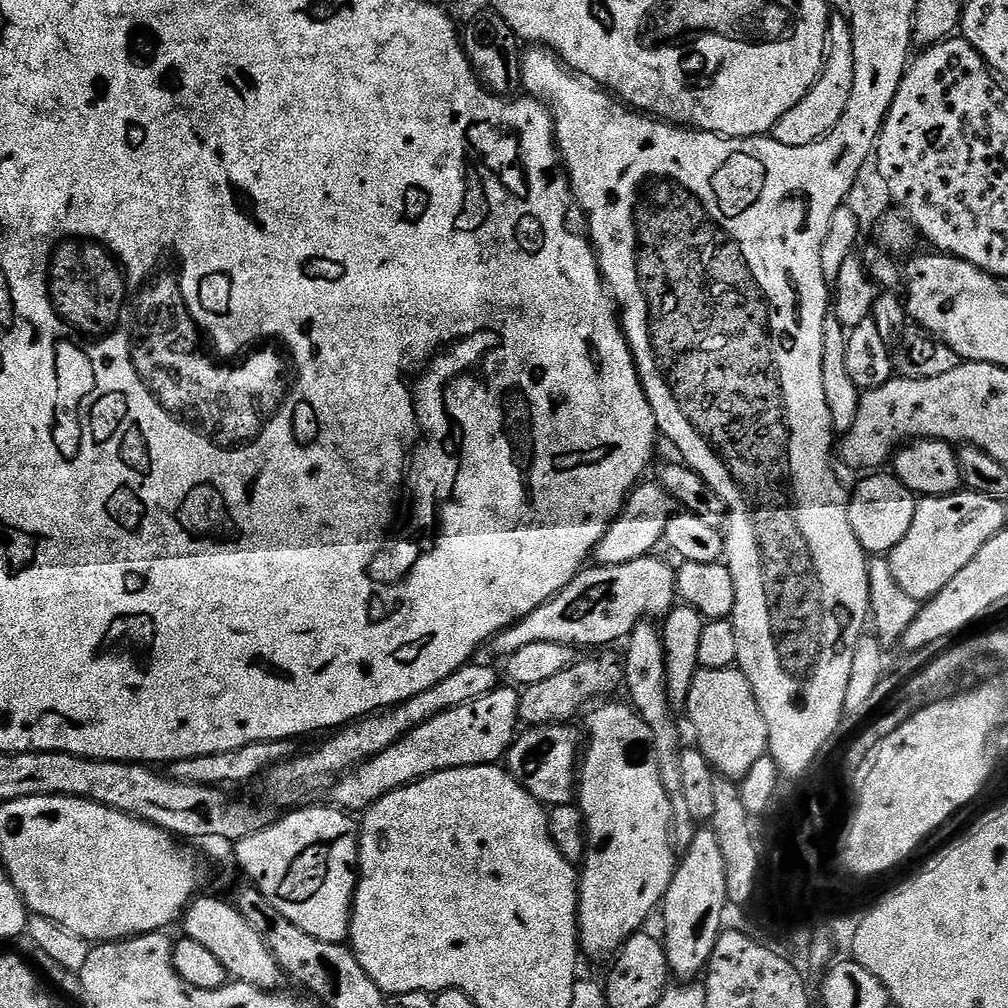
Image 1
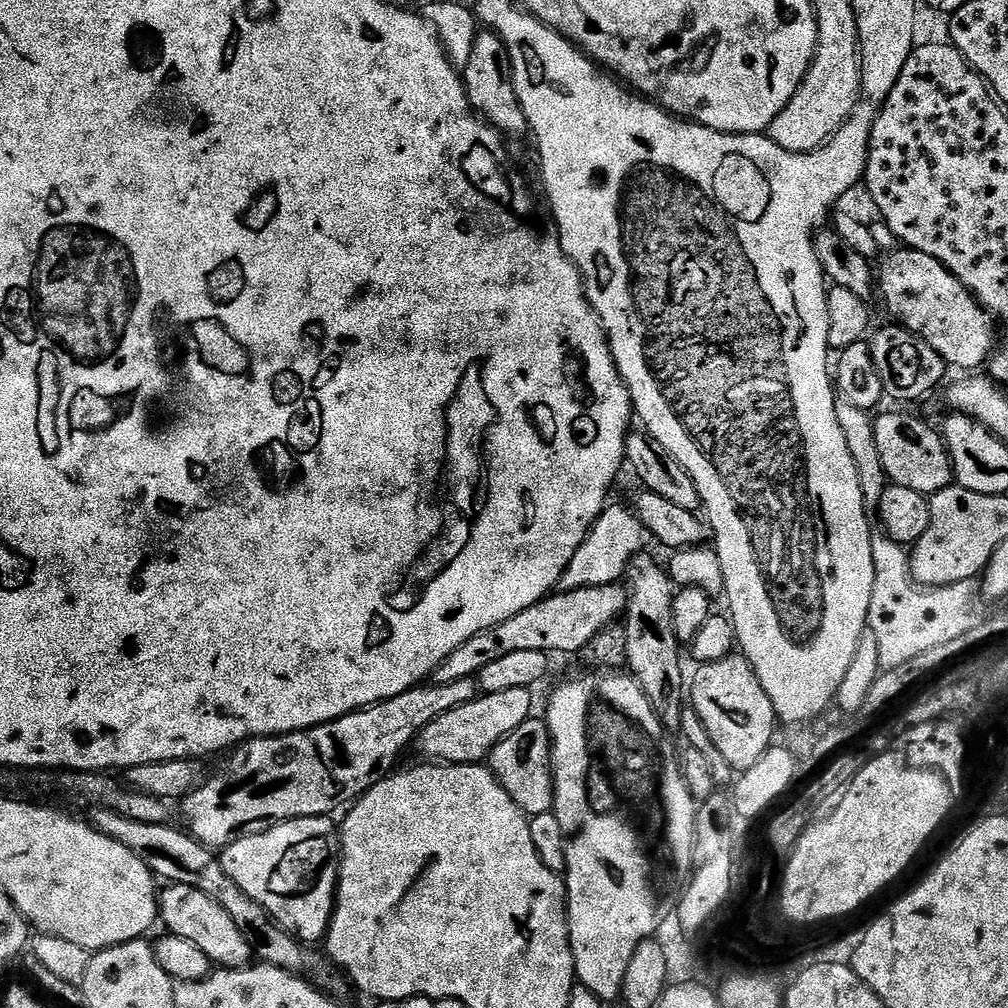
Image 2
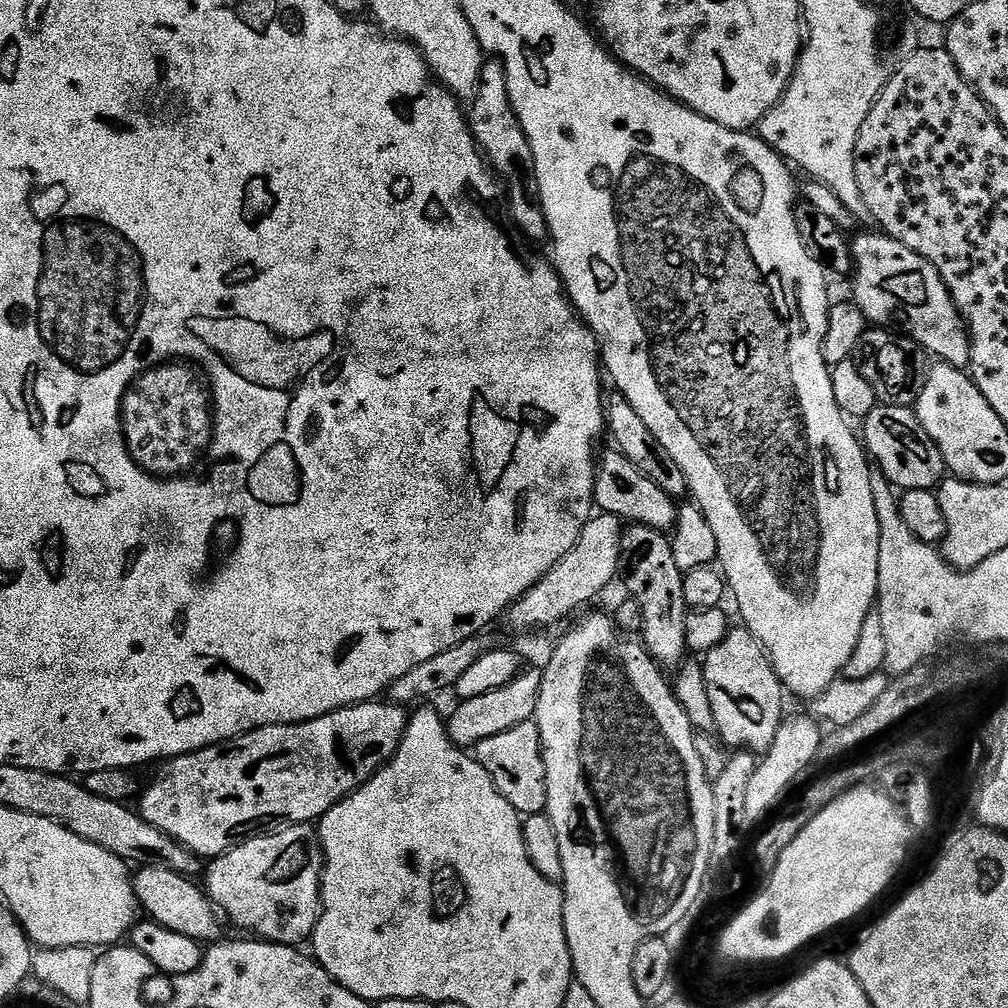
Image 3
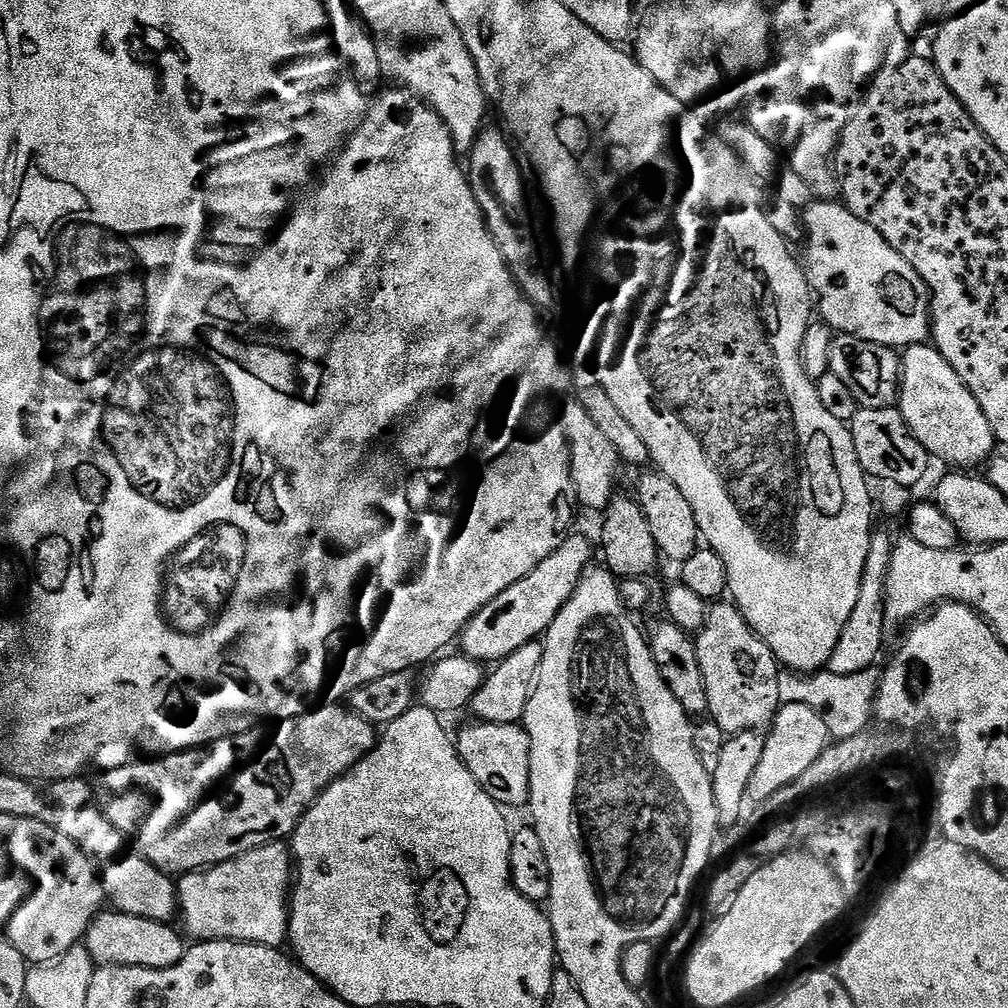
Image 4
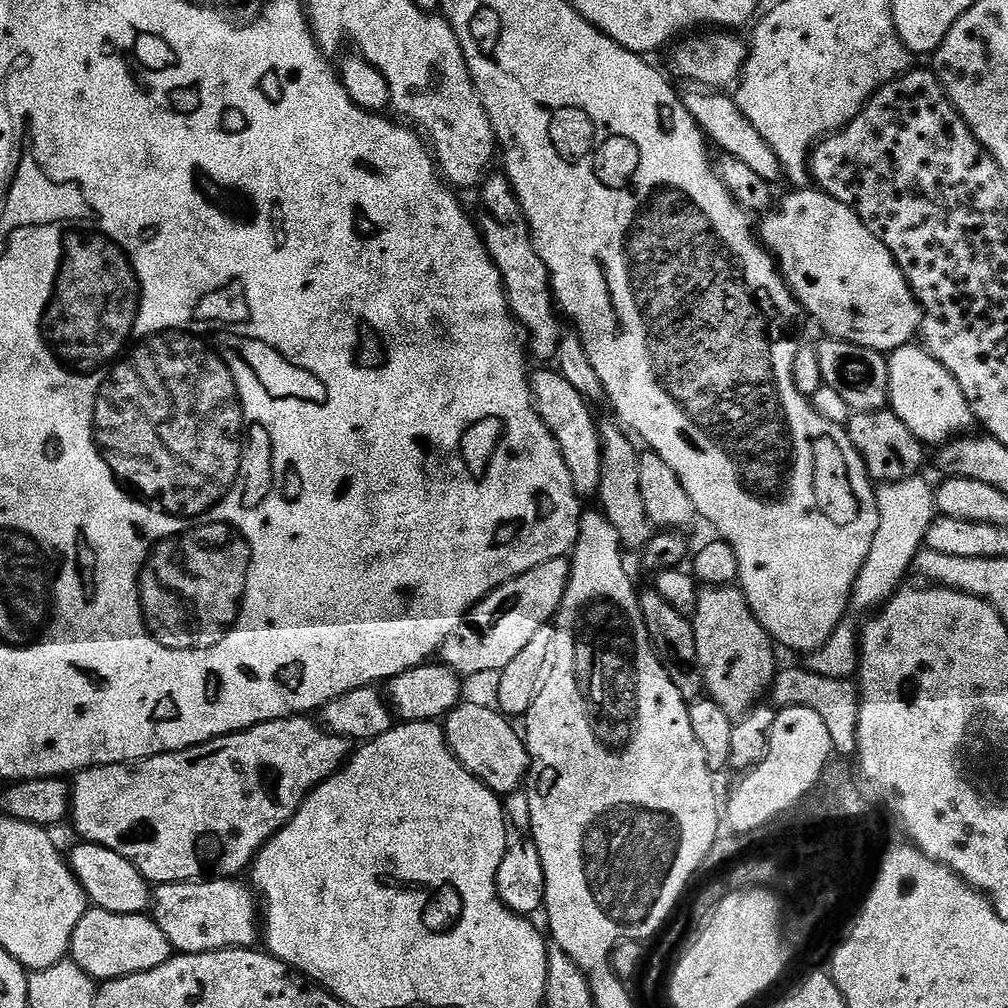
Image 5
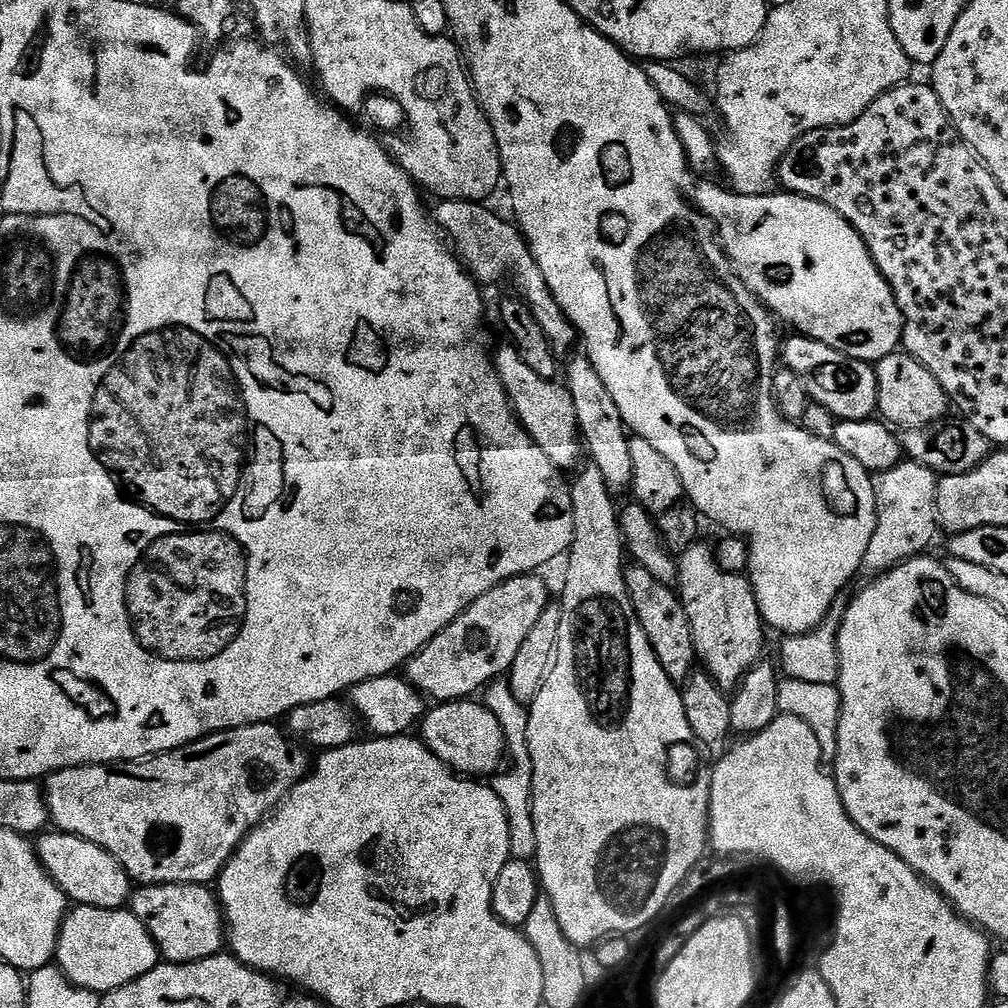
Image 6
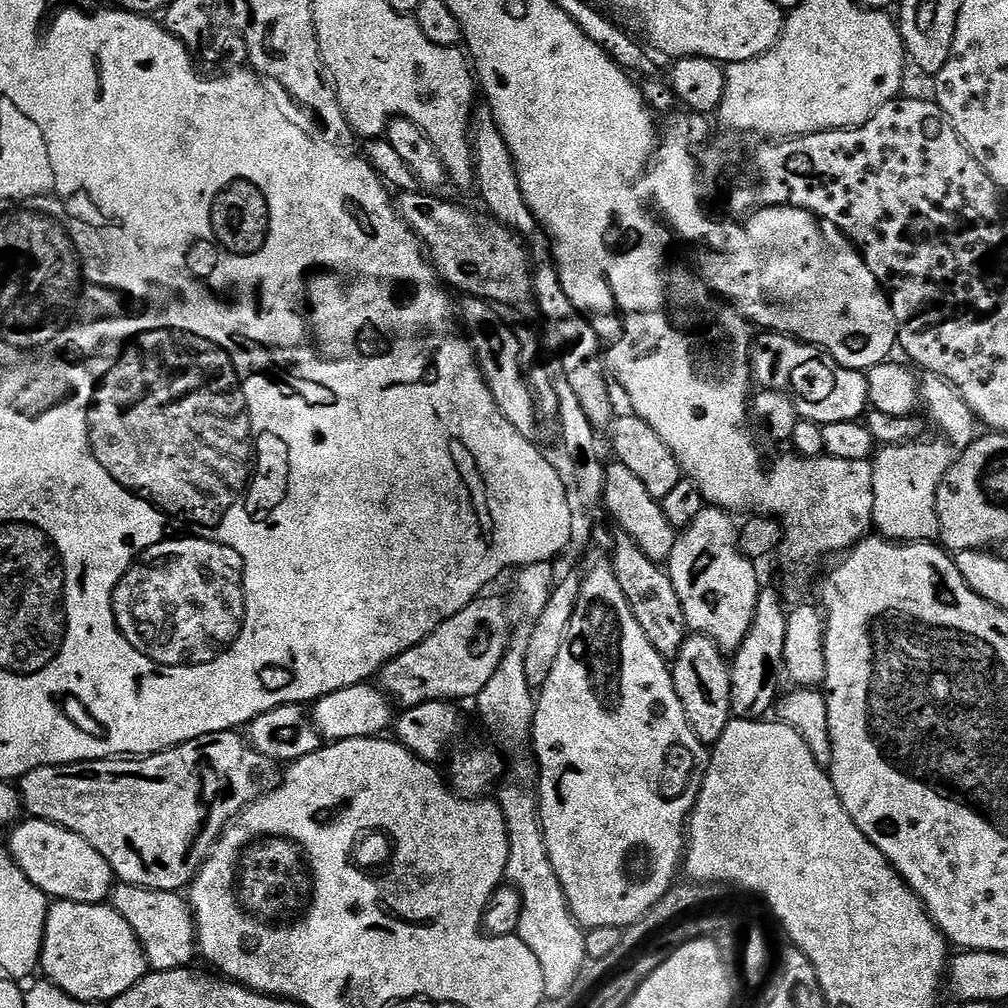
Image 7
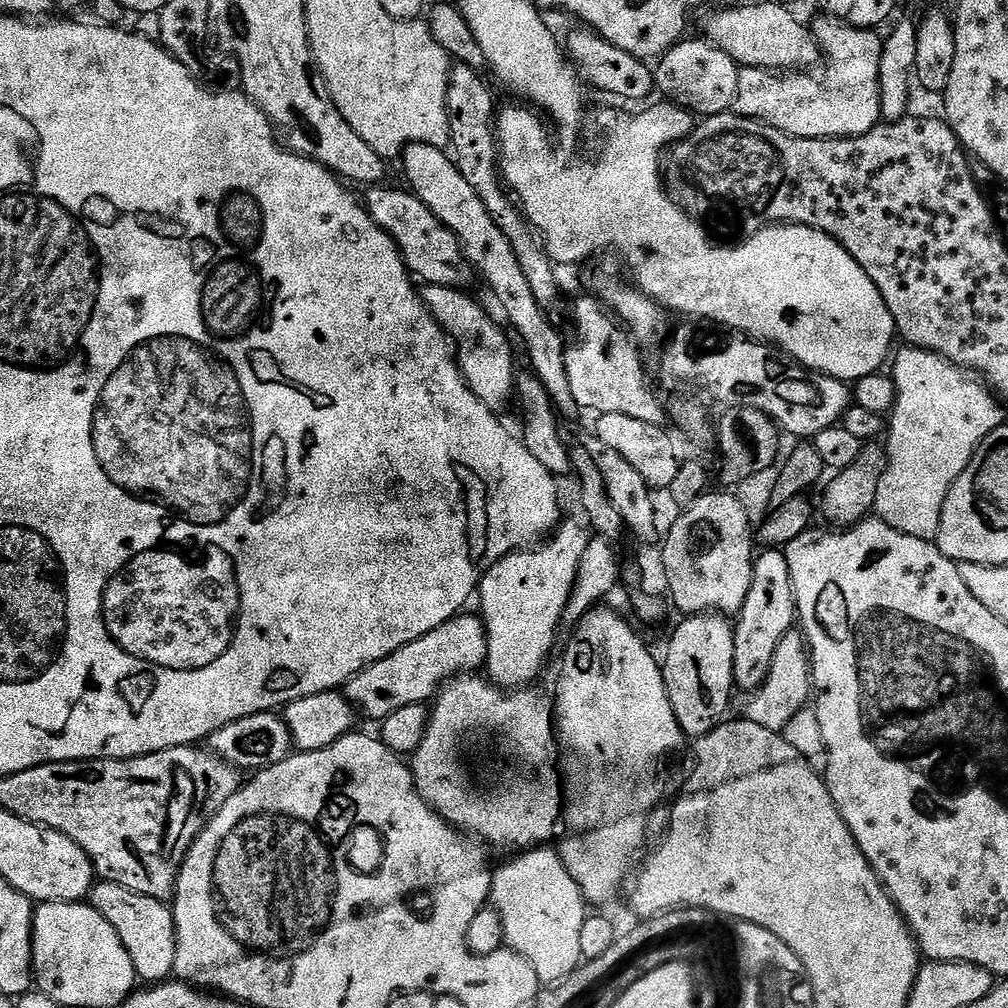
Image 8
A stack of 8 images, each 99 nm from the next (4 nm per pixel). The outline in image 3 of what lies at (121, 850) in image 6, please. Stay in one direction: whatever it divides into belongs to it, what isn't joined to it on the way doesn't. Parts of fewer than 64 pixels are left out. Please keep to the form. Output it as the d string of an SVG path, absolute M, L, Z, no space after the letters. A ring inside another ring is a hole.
M365 702L363 704L349 704L346 708L339 708L338 710L334 710L330 714L326 714L325 716L319 716L318 718L314 718L313 720L304 720L300 724L271 724L270 726L266 726L265 728L255 728L252 732L247 732L246 734L242 734L241 736L236 736L232 740L225 740L222 744L211 744L209 748L202 748L198 752L187 752L185 756L174 756L171 757L163 765L164 768L164 776L160 776L157 778L156 781L153 782L152 785L149 786L148 789L141 791L138 796L138 801L140 800L140 805L138 805L138 811L140 817L145 820L148 824L153 824L158 831L164 832L168 835L171 839L176 840L177 843L181 844L182 847L188 849L193 853L193 855L199 858L215 858L217 856L223 856L225 852L228 851L229 848L233 847L234 839L232 840L232 835L235 834L239 828L244 828L247 824L256 824L259 820L284 820L280 822L287 822L289 825L294 824L307 824L309 822L316 822L319 821L320 817L324 816L328 813L328 811L336 805L336 803L345 796L349 796L351 792L355 792L356 789L361 788L367 780L371 778L373 774L380 771L381 768L384 767L385 764L388 763L389 760L395 756L396 751L400 749L400 743L402 742L402 738L404 737L404 731L408 728L408 717L409 713L405 711L403 707L399 704L394 704L391 702L383 702L384 704L380 704L381 702Z

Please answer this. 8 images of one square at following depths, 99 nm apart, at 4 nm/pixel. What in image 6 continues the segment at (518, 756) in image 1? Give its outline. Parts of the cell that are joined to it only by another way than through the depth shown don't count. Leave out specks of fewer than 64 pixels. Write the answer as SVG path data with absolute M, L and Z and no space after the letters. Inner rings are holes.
M469 698L446 700L432 707L418 725L418 736L443 764L468 778L491 778L501 771L506 760L502 726L483 703Z

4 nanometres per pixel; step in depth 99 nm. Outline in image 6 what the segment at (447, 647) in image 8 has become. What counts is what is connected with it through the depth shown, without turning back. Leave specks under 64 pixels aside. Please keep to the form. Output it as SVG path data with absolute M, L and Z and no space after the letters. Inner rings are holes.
M540 574L516 576L494 590L482 594L478 602L470 605L460 617L450 622L450 626L446 626L446 630L439 632L417 656L408 661L406 665L408 683L416 687L425 697L433 696L433 701L436 702L475 697L476 691L479 693L481 689L491 684L493 680L503 677L511 669L514 658L518 658L518 650L522 650L522 642L526 642L526 634L534 630L534 622L538 622L542 610L546 610L549 603L548 584Z

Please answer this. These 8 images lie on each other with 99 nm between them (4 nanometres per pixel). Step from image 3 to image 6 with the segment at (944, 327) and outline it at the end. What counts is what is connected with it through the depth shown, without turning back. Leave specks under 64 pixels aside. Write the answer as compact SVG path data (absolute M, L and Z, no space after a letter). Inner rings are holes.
M716 184L702 185L697 190L696 196L694 195L695 207L712 221L718 233L718 239L724 251L728 253L728 258L732 261L735 271L740 279L743 280L744 285L767 306L769 312L776 317L777 321L784 323L785 320L792 327L792 330L795 330L799 335L808 336L818 342L826 342L826 346L830 346L855 360L875 362L886 358L901 347L904 339L904 315L894 298L892 287L888 285L886 278L880 273L878 266L872 260L872 255L866 246L864 237L856 233L854 226L850 222L846 222L846 218L842 218L842 214L838 214L833 208L826 206L822 202L811 200L805 196L797 196L796 193L787 190L780 190L777 196L775 194L741 196L735 191L725 188L719 188Z

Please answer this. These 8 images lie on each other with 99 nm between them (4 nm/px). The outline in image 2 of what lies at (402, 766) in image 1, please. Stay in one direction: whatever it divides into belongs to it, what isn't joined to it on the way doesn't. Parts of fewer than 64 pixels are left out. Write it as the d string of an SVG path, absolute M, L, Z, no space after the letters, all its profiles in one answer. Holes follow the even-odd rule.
M527 688L498 690L477 695L475 700L466 702L446 714L436 716L421 730L418 745L432 762L446 764L478 764L487 761L494 746L510 735L522 722L533 715L532 695Z

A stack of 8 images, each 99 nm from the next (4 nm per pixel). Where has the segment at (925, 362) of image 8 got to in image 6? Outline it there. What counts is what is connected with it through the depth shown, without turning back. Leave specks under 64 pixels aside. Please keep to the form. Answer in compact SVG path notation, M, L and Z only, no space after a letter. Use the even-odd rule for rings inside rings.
M901 462L890 470L875 473L872 485L876 499L876 529L874 538L866 550L863 571L871 574L889 572L904 563L929 551L932 539L938 533L936 519L937 475L926 466Z

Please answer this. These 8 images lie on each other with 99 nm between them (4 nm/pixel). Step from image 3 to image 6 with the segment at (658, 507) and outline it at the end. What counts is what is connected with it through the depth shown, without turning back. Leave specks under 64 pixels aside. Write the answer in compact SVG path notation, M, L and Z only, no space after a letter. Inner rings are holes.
M505 342L500 349L495 349L494 359L498 378L502 378L502 386L512 403L512 411L530 434L530 438L538 446L542 446L542 452L546 454L546 458L550 458L550 462L554 462L556 468L575 469L581 463L582 435L570 390L563 383L534 374L534 370L530 370L530 366L520 360L520 355L511 343Z

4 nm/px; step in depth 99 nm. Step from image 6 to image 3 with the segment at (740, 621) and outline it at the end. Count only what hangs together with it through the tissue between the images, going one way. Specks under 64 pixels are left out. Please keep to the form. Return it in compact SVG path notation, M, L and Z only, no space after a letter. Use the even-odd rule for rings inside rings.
M733 627L726 634L726 638L718 642L718 646L714 646L714 650L710 650L703 657L702 665L716 723L715 731L729 744L729 749L747 750L753 754L767 753L768 747L774 742L786 716L786 711L784 712L786 692L776 677L776 671L768 663L768 656L765 655L764 648L748 633L747 628Z

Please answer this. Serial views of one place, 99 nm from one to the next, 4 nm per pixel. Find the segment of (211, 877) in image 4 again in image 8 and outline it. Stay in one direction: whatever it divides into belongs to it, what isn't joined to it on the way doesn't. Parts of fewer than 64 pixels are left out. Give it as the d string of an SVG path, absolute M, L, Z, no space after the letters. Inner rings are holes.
M100 882L90 893L90 903L102 918L106 918L106 922L110 922L110 926L114 926L114 930L118 930L118 938L122 938L122 946L126 946L141 981L164 982L173 975L176 927L172 909L165 901L126 890L126 886Z

